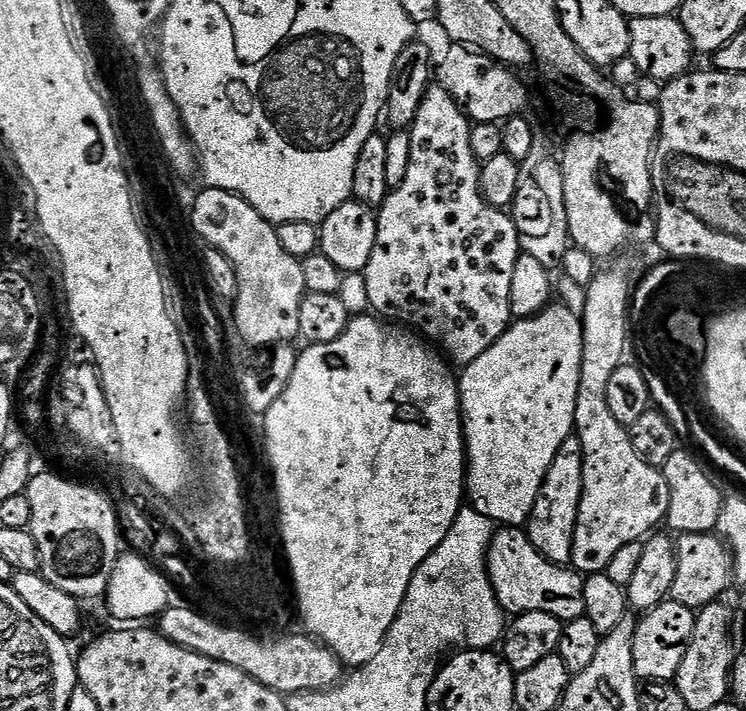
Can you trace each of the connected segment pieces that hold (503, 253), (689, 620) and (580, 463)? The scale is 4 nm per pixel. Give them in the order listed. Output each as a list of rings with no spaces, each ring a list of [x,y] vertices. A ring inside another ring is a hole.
[[[430,86],[426,90],[422,106],[418,106],[418,114],[414,118],[410,129],[412,141],[410,142],[409,168],[406,170],[404,180],[399,181],[398,186],[389,191],[384,203],[378,209],[374,254],[370,254],[370,262],[363,270],[366,292],[369,294],[369,309],[377,317],[388,322],[395,322],[397,325],[419,334],[425,341],[435,345],[453,365],[457,364],[456,366],[469,364],[474,362],[474,358],[486,354],[486,350],[490,350],[490,346],[494,346],[494,342],[498,342],[498,338],[502,338],[502,334],[509,324],[513,323],[510,282],[514,282],[514,266],[520,255],[522,255],[520,235],[511,215],[503,208],[490,206],[486,202],[486,198],[480,193],[480,169],[482,164],[481,161],[477,160],[474,150],[471,149],[473,127],[472,120],[469,119],[467,113],[460,107],[459,102],[446,89],[439,86]]]
[[[669,598],[658,606],[647,609],[641,616],[644,617],[638,620],[632,639],[637,677],[644,682],[675,681],[676,671],[682,666],[682,658],[686,658],[688,644],[698,627],[697,613]]]
[[[570,438],[566,442],[562,442],[562,450],[558,450],[558,454],[542,482],[542,490],[534,502],[532,516],[526,525],[530,542],[550,562],[567,565],[572,559],[574,530],[578,522],[578,510],[582,502],[583,489],[584,455],[582,446],[579,440]]]

